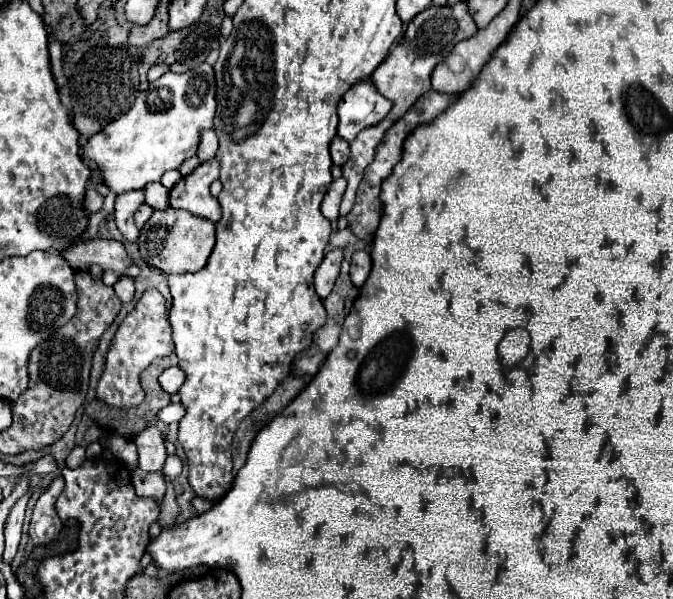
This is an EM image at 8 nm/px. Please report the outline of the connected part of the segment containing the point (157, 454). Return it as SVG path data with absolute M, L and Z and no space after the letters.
M146 427L142 433L136 435L138 447L138 469L142 471L160 471L166 461L164 437L156 427Z

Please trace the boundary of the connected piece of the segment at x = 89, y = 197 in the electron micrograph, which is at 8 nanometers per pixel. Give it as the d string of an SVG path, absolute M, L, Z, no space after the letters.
M88 187L88 191L86 191L86 203L84 205L86 205L88 213L96 213L98 209L102 209L104 197L100 193L96 193L94 187Z

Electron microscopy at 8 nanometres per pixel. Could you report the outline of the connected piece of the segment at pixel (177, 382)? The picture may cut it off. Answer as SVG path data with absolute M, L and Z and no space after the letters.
M170 367L170 369L166 369L166 371L160 375L160 385L162 385L162 389L164 389L166 393L170 393L170 395L178 393L178 389L180 389L182 383L184 383L184 371L182 371L180 367Z

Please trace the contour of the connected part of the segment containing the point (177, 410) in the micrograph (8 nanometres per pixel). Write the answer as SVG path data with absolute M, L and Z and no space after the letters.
M170 403L170 405L166 405L164 409L160 409L156 417L158 417L162 423L170 425L170 423L180 421L180 419L184 417L184 409L182 409L182 405L174 405L174 403Z

